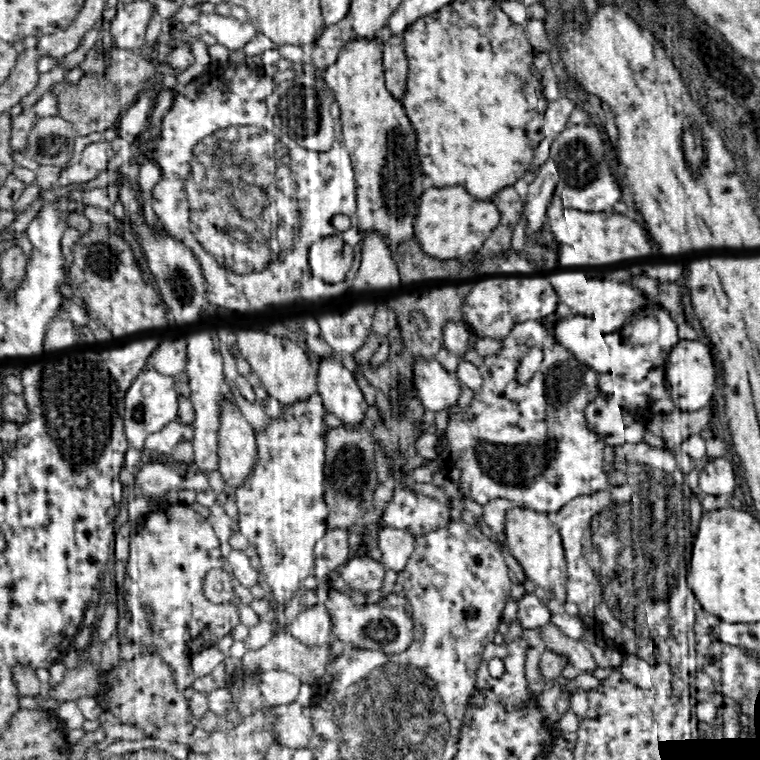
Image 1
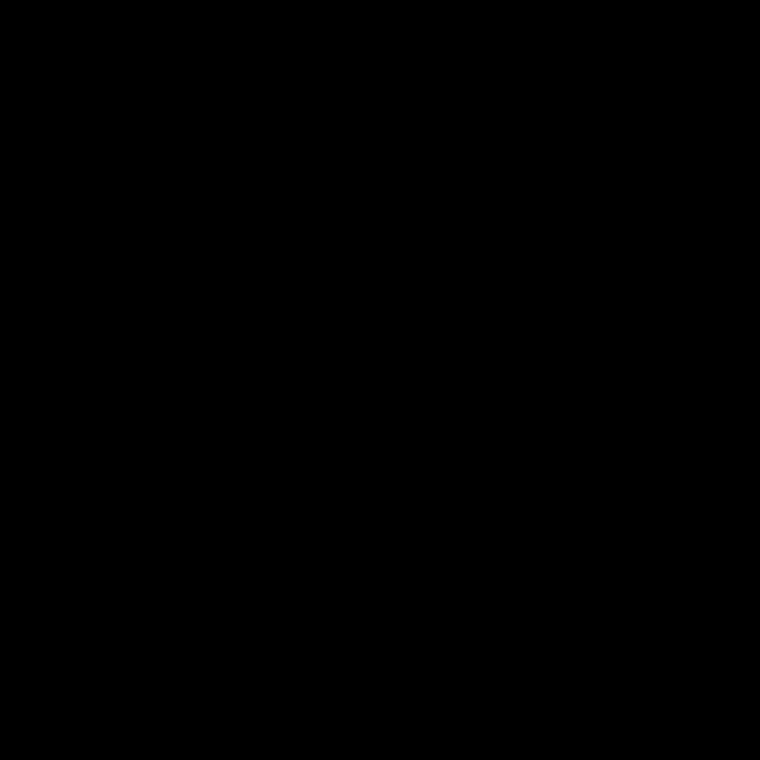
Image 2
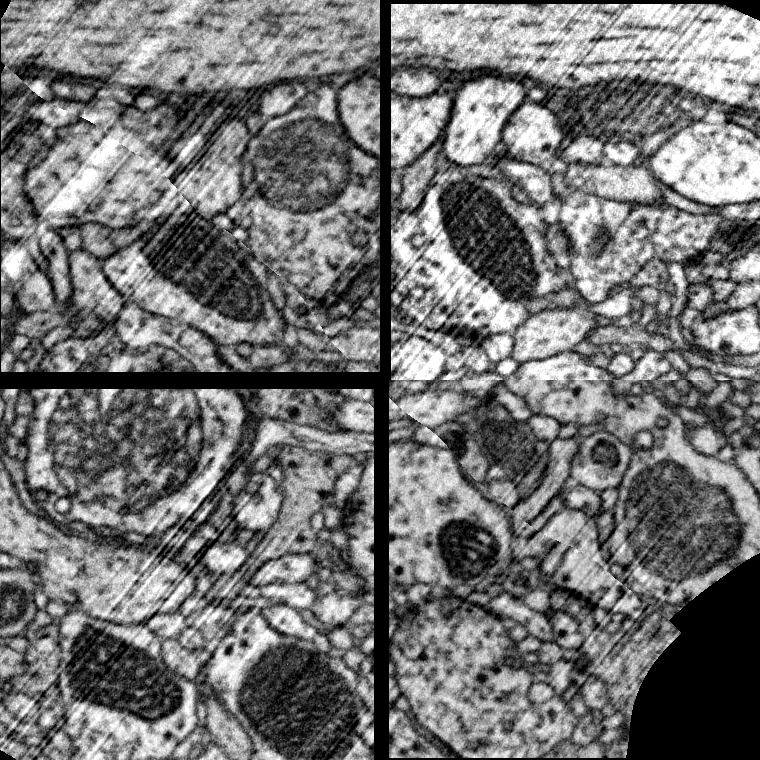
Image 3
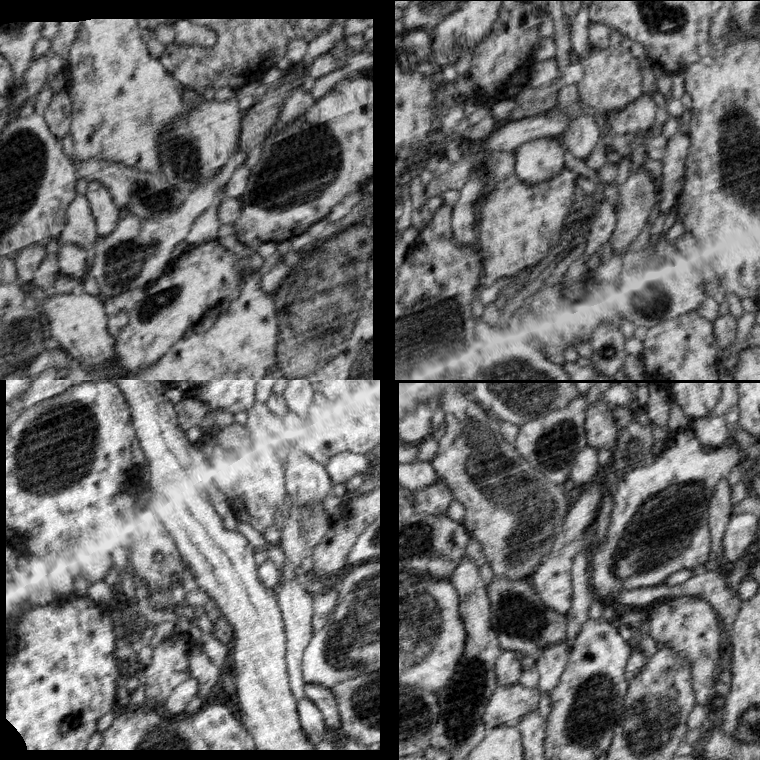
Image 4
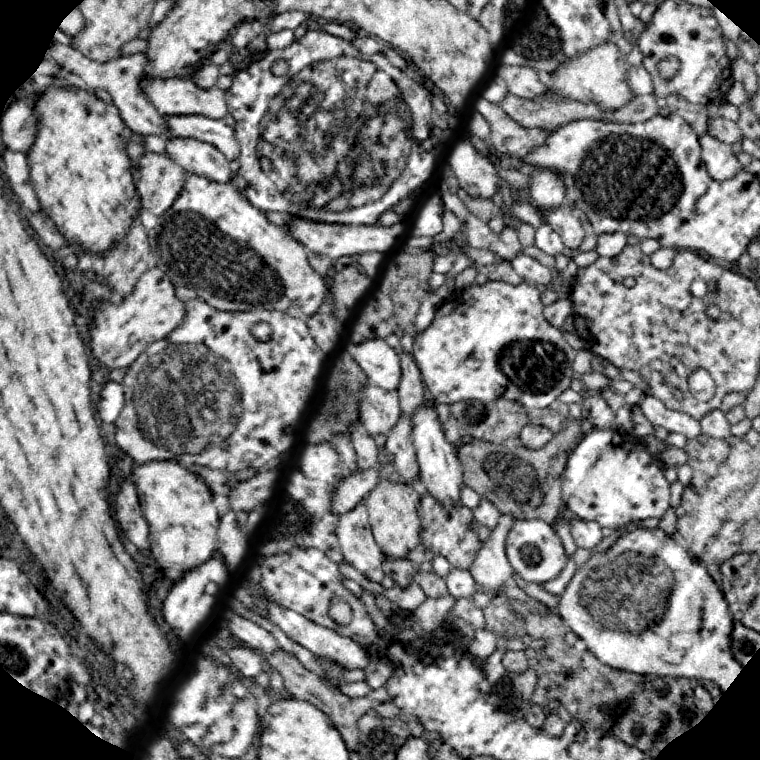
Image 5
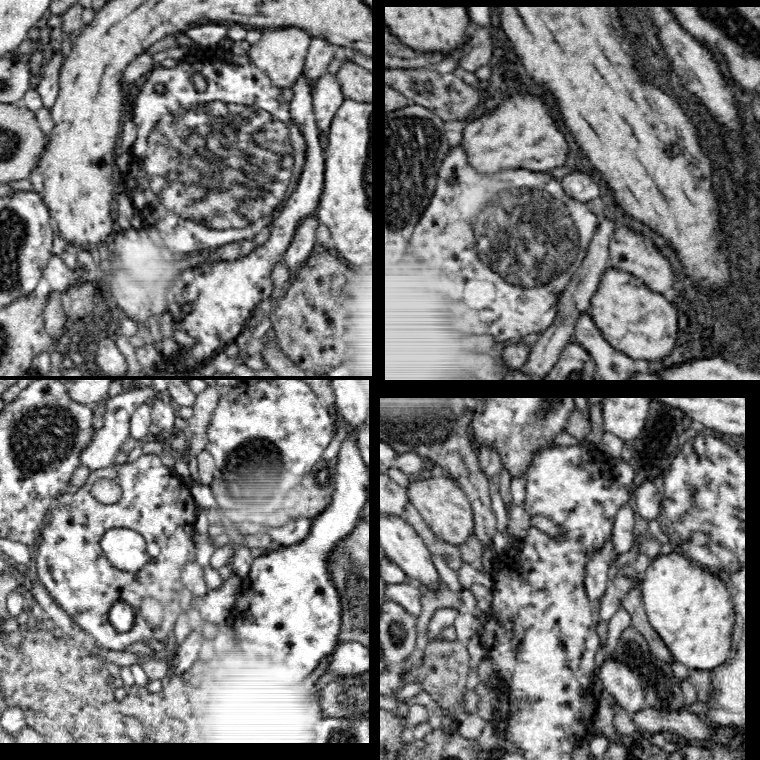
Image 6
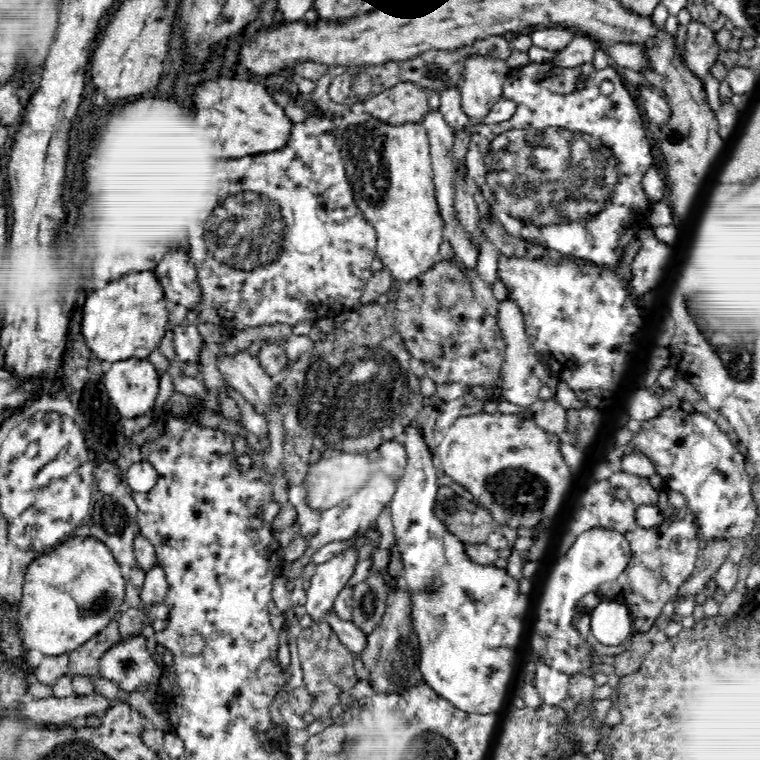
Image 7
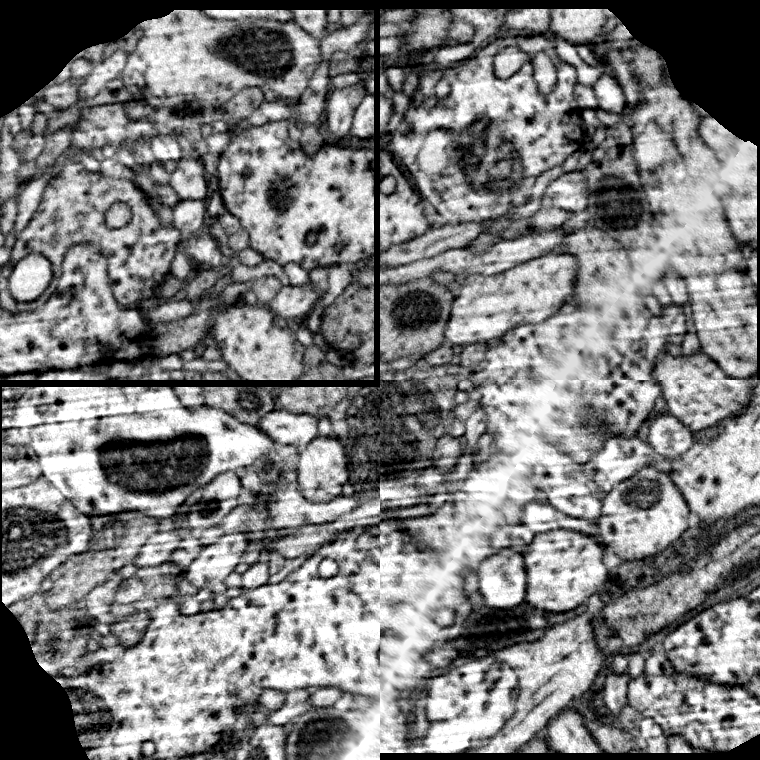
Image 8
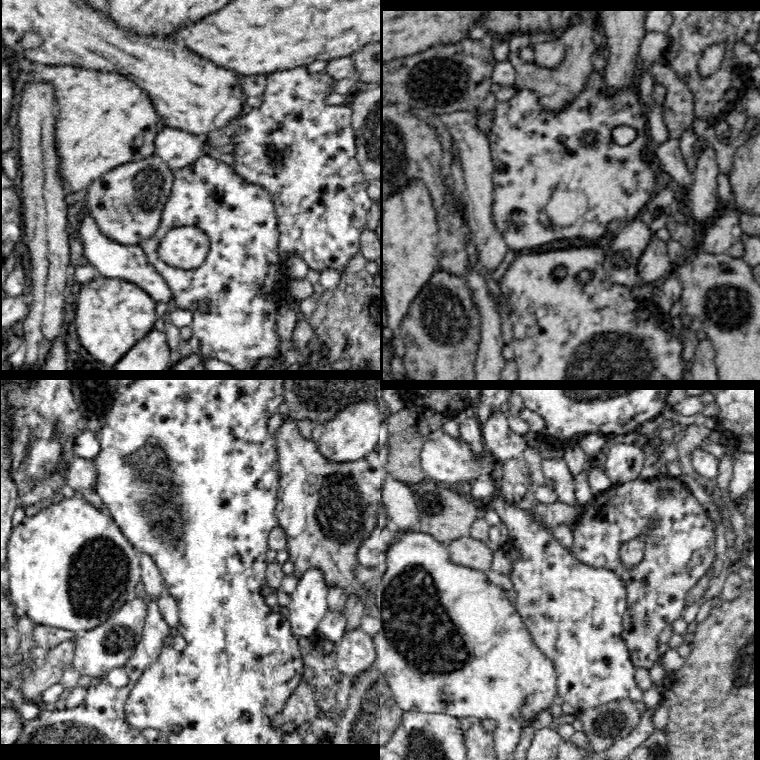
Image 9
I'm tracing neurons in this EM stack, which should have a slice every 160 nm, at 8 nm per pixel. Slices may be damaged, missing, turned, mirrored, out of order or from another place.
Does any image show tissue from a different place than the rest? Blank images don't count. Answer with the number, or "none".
4

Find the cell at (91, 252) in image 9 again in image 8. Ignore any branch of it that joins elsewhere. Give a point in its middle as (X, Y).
(538, 518)

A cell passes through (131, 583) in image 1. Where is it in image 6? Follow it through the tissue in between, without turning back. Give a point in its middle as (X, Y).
(157, 503)

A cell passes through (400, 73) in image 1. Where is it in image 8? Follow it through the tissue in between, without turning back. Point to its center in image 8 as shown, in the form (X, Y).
(602, 262)

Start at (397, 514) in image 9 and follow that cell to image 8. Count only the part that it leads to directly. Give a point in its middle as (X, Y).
(282, 428)

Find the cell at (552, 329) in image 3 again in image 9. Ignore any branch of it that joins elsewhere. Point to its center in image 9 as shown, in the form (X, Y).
(352, 433)

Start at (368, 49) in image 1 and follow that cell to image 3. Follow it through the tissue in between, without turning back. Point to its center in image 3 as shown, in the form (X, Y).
(184, 267)

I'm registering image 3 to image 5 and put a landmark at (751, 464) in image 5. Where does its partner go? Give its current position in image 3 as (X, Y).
(627, 706)

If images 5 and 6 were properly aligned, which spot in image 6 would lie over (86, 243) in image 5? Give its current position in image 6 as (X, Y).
(476, 64)

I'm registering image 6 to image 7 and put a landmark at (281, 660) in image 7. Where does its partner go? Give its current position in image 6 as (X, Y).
(479, 672)

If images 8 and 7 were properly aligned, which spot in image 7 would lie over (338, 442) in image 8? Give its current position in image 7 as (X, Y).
(370, 443)

